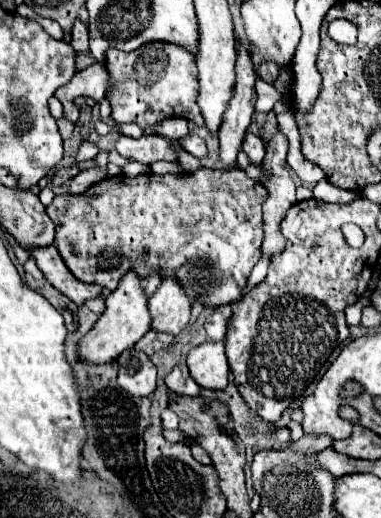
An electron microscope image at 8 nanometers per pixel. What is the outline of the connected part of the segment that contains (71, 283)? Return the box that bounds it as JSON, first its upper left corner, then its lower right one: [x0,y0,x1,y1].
[30,245,100,305]

